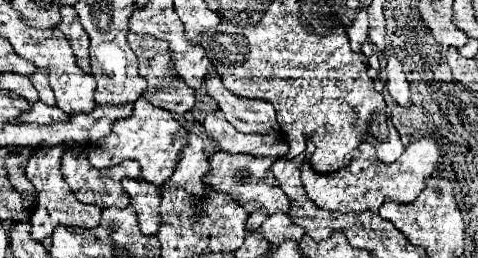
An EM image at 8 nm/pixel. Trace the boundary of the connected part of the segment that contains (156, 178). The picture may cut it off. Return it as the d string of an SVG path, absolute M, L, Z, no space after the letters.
M141 96L134 103L133 114L129 118L115 122L107 138L101 138L89 146L89 162L95 168L109 168L131 158L141 164L143 178L147 182L161 186L173 174L173 166L177 164L181 146L185 146L185 142L187 142L187 130L183 128L183 124L177 122L171 112L151 106Z

